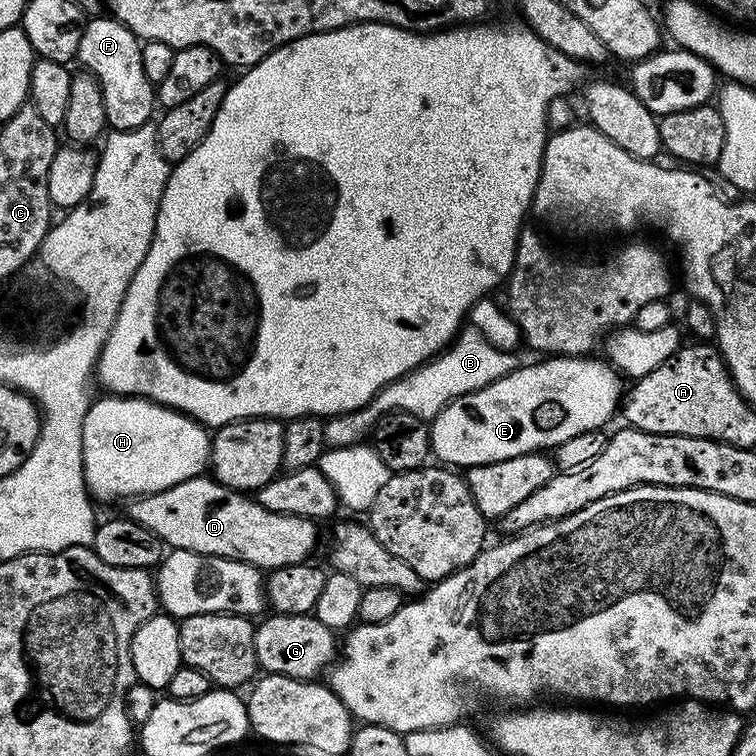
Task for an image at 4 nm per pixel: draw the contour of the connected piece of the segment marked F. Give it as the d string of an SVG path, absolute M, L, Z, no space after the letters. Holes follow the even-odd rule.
M96 14L84 24L82 38L78 42L75 59L81 60L83 67L91 72L102 86L102 98L106 102L108 128L117 132L134 130L149 123L153 118L152 107L158 101L154 85L142 70L142 41L125 26L108 14ZM92 20L92 21L91 21Z

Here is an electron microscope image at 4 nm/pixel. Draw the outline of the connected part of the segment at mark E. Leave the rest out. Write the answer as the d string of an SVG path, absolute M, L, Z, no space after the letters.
M553 356L537 360L540 360L537 364L528 364L525 368L513 367L511 372L505 372L504 376L498 378L493 384L487 384L476 392L450 401L430 421L431 455L435 459L437 456L440 459L437 461L441 465L467 470L479 464L518 458L522 454L554 450L562 442L578 434L603 429L605 427L603 424L615 412L617 415L622 404L622 388L620 392L622 380L615 368L604 362L595 364L592 358Z

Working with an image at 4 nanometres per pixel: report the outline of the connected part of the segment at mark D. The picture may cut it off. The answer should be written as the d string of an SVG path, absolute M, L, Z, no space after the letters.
M201 474L166 490L127 501L127 519L146 526L169 549L194 550L207 556L241 560L261 570L302 564L316 548L313 521L290 514L274 514L251 495L222 486L211 475Z

